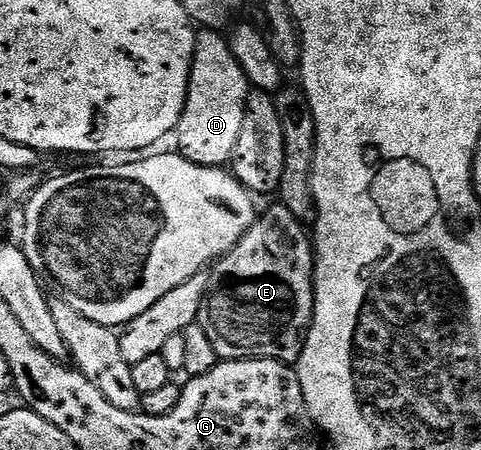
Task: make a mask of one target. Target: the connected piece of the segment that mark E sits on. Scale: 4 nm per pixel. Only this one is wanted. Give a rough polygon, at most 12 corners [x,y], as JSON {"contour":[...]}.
{"contour":[[274,202],[212,265],[197,323],[221,360],[296,365],[315,253]]}

